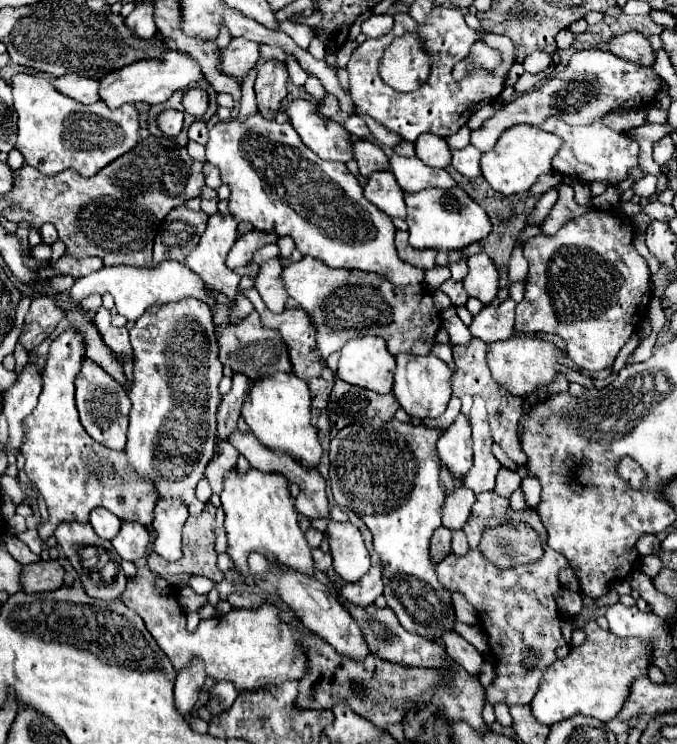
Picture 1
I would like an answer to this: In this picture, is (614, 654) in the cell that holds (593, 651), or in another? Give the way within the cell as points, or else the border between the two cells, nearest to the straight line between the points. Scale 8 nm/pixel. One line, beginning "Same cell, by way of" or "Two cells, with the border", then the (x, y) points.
Same cell, by way of (602, 652)

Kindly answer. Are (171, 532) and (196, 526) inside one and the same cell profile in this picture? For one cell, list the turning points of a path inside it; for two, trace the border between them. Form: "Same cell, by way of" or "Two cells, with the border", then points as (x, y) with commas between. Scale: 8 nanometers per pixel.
Two cells, with the border (150, 550), (167, 561), (178, 561), (182, 557), (183, 525), (187, 522), (190, 514)

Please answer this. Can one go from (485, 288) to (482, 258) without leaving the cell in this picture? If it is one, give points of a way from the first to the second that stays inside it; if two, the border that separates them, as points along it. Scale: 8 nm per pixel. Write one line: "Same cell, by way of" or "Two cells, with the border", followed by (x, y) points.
Same cell, by way of (478, 273)

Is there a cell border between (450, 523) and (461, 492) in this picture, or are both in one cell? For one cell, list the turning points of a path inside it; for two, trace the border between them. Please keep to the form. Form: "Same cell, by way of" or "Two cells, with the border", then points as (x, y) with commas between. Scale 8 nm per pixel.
Same cell, by way of (454, 508)

